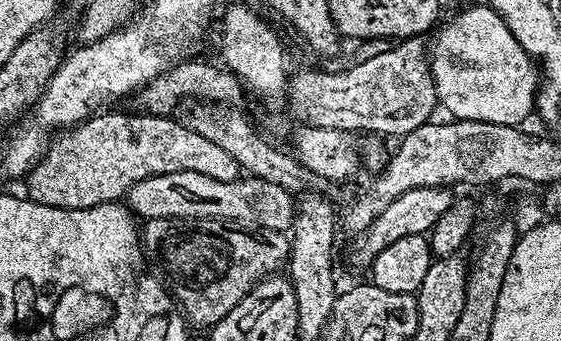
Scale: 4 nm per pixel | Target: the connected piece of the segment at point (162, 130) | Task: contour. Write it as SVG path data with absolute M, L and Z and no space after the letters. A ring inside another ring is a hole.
M117 111L111 112L110 115L105 114L94 114L85 122L77 124L76 127L62 130L50 142L40 161L29 170L28 198L52 207L83 209L100 203L116 203L124 200L128 196L131 185L143 181L143 177L151 177L159 173L190 171L191 173L204 173L206 177L215 177L215 181L235 181L242 174L242 168L226 150L219 149L218 145L207 141L206 137L201 137L199 133L182 126L176 118L148 113L120 115Z

